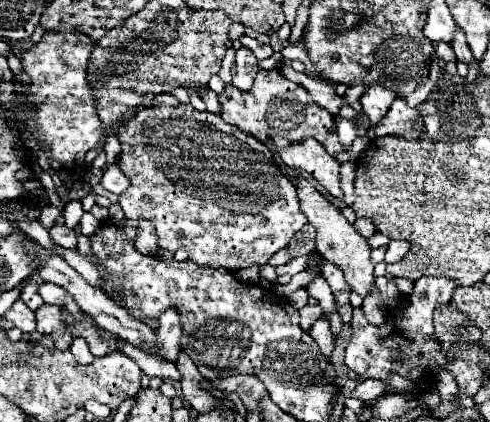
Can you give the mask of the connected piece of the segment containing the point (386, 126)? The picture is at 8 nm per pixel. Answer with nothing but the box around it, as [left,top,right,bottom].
[370,99,424,141]

